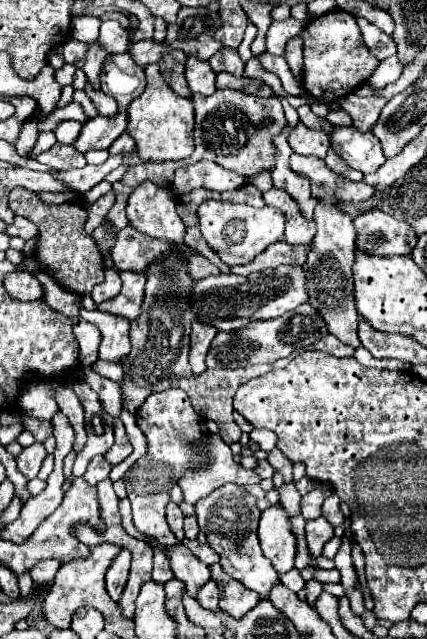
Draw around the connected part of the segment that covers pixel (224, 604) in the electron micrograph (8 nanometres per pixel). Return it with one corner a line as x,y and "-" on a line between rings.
214,563
210,569
212,569
212,579
220,587
220,609
222,611
238,619
238,617
244,617
250,609
254,609
254,605
258,605
260,601
258,593
246,589
240,581
234,581
234,577
224,573
218,563

